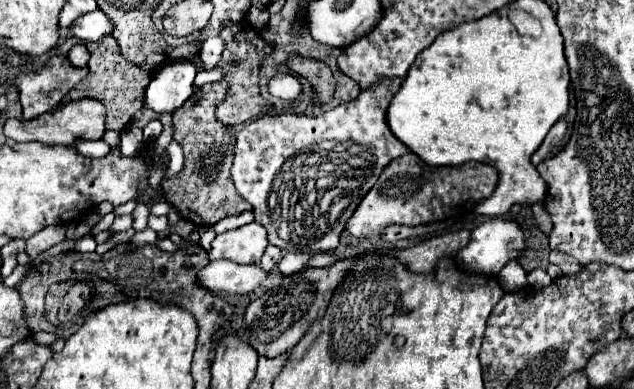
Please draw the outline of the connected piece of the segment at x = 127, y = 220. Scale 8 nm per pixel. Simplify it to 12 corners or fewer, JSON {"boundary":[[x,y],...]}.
{"boundary":[[131,214],[117,216],[111,224],[113,232],[123,232],[133,226]]}

